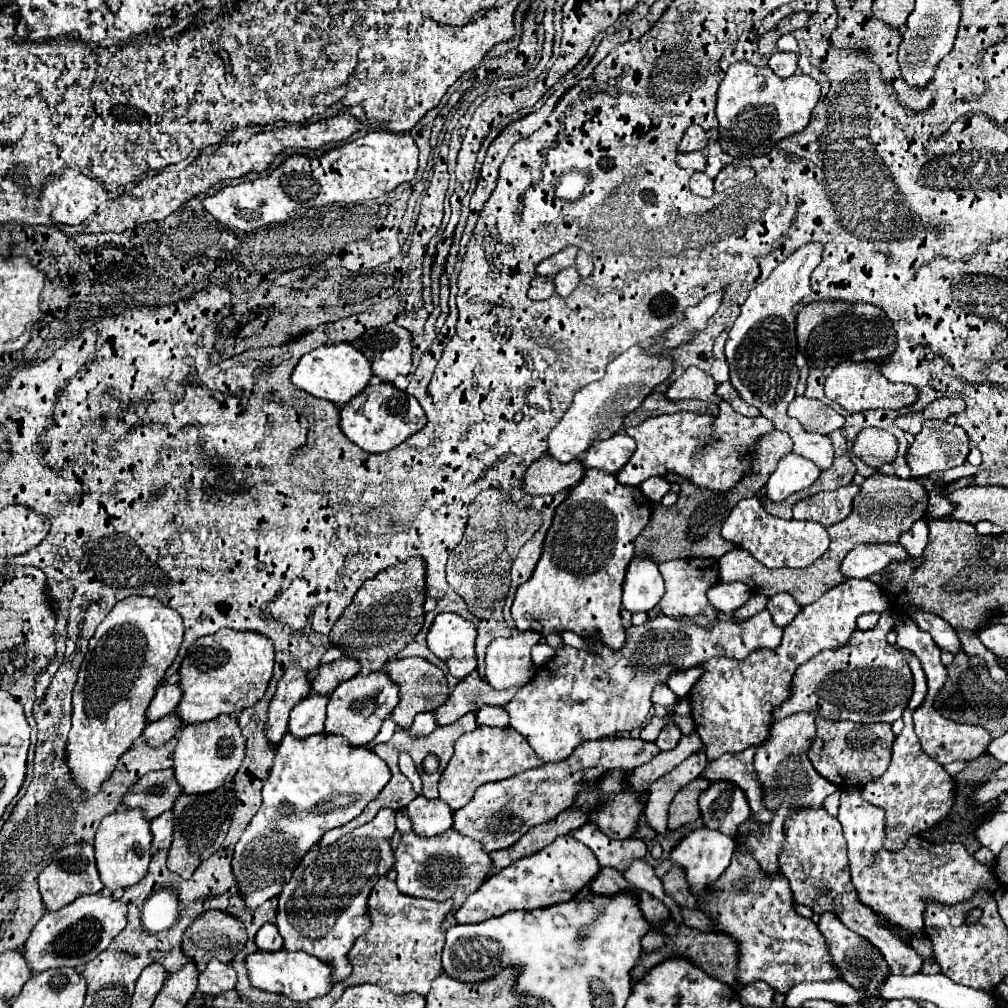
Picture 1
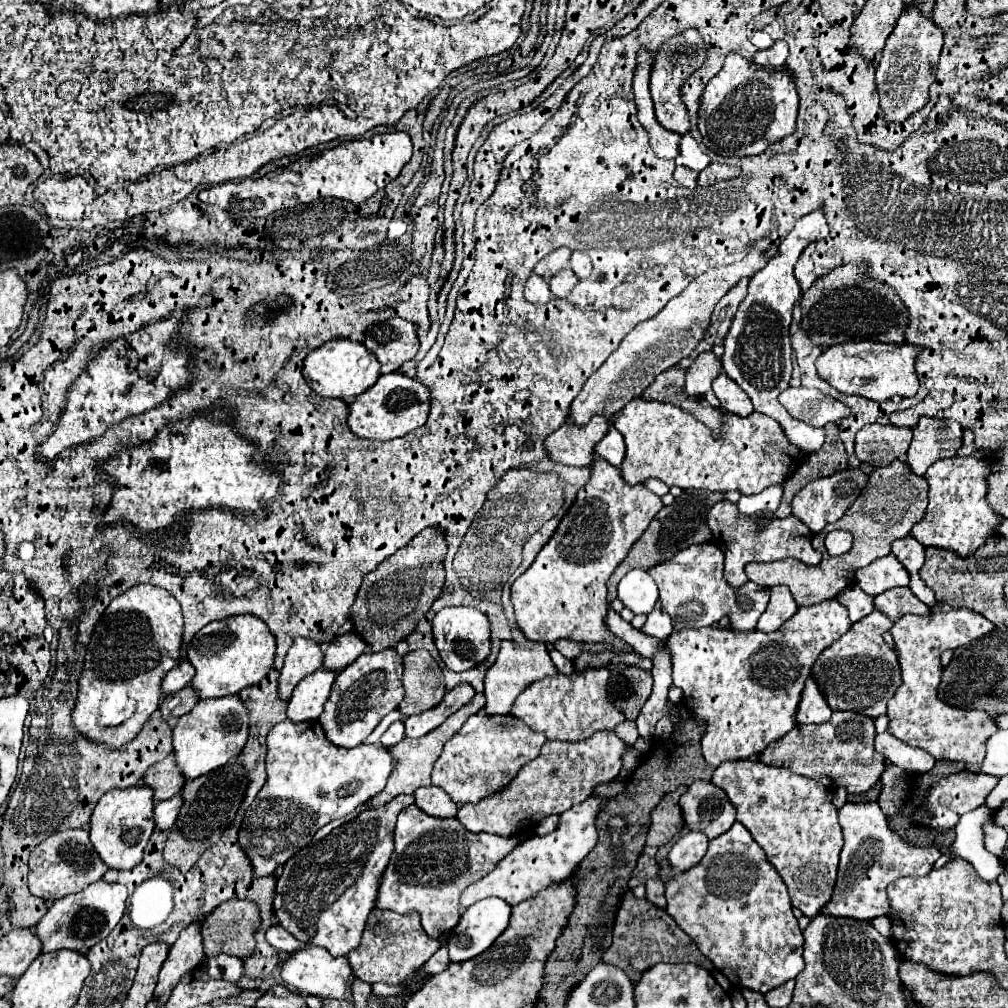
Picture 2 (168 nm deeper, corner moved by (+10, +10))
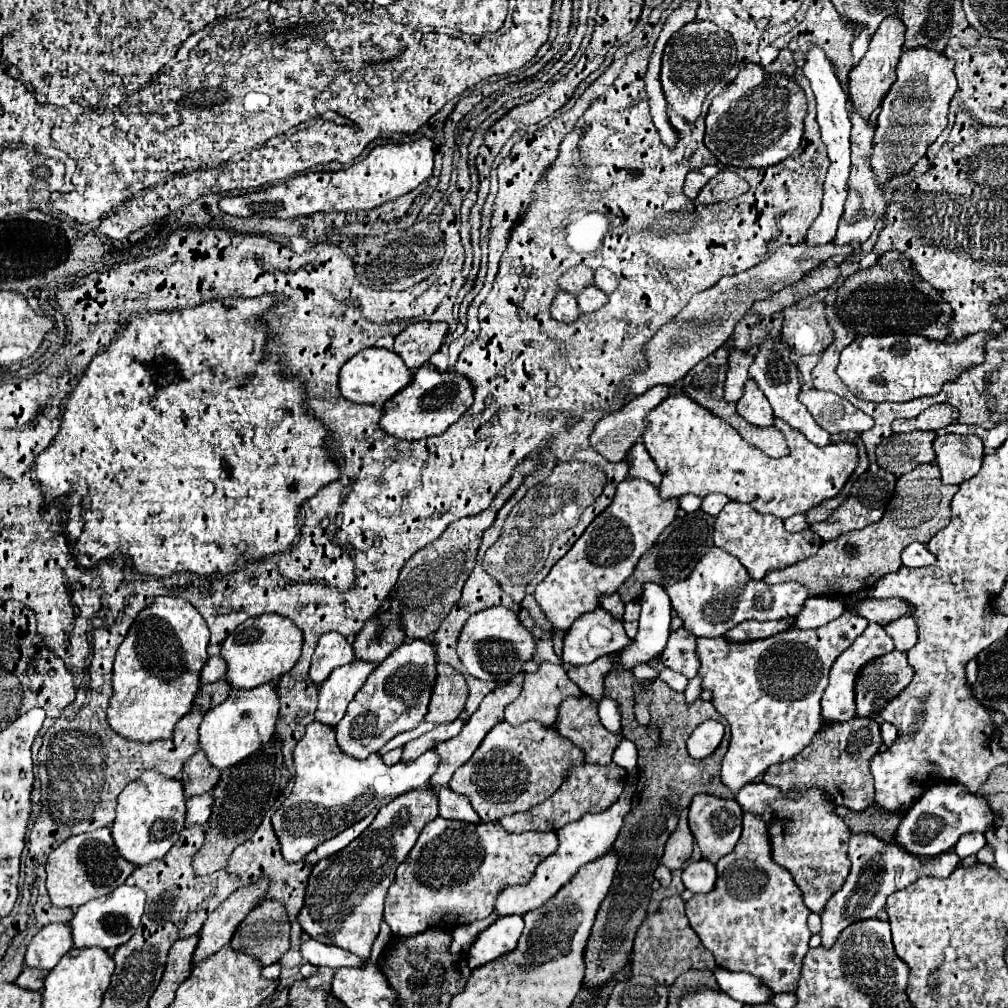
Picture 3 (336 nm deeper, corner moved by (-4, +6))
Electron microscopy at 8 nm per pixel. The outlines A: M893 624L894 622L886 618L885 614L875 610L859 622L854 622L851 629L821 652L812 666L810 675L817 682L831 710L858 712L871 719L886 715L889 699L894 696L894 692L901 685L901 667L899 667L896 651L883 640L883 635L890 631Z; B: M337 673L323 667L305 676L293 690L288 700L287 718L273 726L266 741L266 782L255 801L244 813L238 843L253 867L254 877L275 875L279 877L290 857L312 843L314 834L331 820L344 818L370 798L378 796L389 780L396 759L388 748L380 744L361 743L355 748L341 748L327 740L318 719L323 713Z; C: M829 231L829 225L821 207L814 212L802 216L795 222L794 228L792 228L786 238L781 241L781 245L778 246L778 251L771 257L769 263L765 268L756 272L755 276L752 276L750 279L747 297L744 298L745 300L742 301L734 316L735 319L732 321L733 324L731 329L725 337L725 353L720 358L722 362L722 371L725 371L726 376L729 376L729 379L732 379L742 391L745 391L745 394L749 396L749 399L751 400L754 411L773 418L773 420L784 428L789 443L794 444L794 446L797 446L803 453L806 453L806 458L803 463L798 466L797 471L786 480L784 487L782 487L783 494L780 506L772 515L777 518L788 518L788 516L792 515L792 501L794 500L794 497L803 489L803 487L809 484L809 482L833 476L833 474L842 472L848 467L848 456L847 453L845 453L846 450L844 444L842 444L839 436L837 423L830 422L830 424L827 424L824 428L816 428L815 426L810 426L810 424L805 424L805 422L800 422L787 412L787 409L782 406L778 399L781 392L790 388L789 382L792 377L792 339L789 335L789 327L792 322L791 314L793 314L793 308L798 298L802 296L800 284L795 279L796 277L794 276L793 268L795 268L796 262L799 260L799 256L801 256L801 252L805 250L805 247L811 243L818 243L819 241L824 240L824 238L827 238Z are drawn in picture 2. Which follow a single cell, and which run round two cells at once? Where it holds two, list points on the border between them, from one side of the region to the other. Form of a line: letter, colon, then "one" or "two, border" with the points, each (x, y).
A: one
B: two, border (288, 720), (303, 721), (317, 720)
C: two, border (824, 428), (825, 436), (822, 445), (806, 455)

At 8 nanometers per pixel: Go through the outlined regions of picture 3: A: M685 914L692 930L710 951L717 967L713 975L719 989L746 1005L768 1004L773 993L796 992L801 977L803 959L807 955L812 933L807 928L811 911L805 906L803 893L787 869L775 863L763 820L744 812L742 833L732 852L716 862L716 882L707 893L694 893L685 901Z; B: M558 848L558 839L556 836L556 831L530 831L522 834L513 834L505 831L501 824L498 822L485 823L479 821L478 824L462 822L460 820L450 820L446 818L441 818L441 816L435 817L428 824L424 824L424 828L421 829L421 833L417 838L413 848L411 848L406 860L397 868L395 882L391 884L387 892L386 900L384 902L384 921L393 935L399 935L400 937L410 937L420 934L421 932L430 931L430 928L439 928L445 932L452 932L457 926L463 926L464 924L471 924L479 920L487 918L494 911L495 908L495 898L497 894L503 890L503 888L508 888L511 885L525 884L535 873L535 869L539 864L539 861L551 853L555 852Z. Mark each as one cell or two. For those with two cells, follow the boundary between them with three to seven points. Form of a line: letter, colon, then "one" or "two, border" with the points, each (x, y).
A: two, border (717, 967), (719, 966), (731, 971), (744, 971), (751, 974), (769, 990), (774, 992)
B: one

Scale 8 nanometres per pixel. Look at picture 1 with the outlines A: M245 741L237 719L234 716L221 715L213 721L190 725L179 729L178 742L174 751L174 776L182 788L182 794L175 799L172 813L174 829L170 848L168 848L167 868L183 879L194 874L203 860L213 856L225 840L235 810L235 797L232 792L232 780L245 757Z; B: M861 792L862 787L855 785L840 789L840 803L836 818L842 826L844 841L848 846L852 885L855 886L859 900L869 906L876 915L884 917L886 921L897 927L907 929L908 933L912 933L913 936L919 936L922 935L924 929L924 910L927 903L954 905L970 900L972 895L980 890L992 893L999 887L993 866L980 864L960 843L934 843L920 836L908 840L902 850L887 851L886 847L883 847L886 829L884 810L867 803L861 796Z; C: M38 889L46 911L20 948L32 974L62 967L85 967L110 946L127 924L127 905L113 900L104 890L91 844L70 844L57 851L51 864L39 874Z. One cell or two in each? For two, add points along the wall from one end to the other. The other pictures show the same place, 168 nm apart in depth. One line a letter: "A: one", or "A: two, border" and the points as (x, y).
A: two, border (228, 786), (221, 786), (203, 793), (182, 794)
B: one
C: two, border (103, 890), (79, 895), (58, 909), (46, 911)

